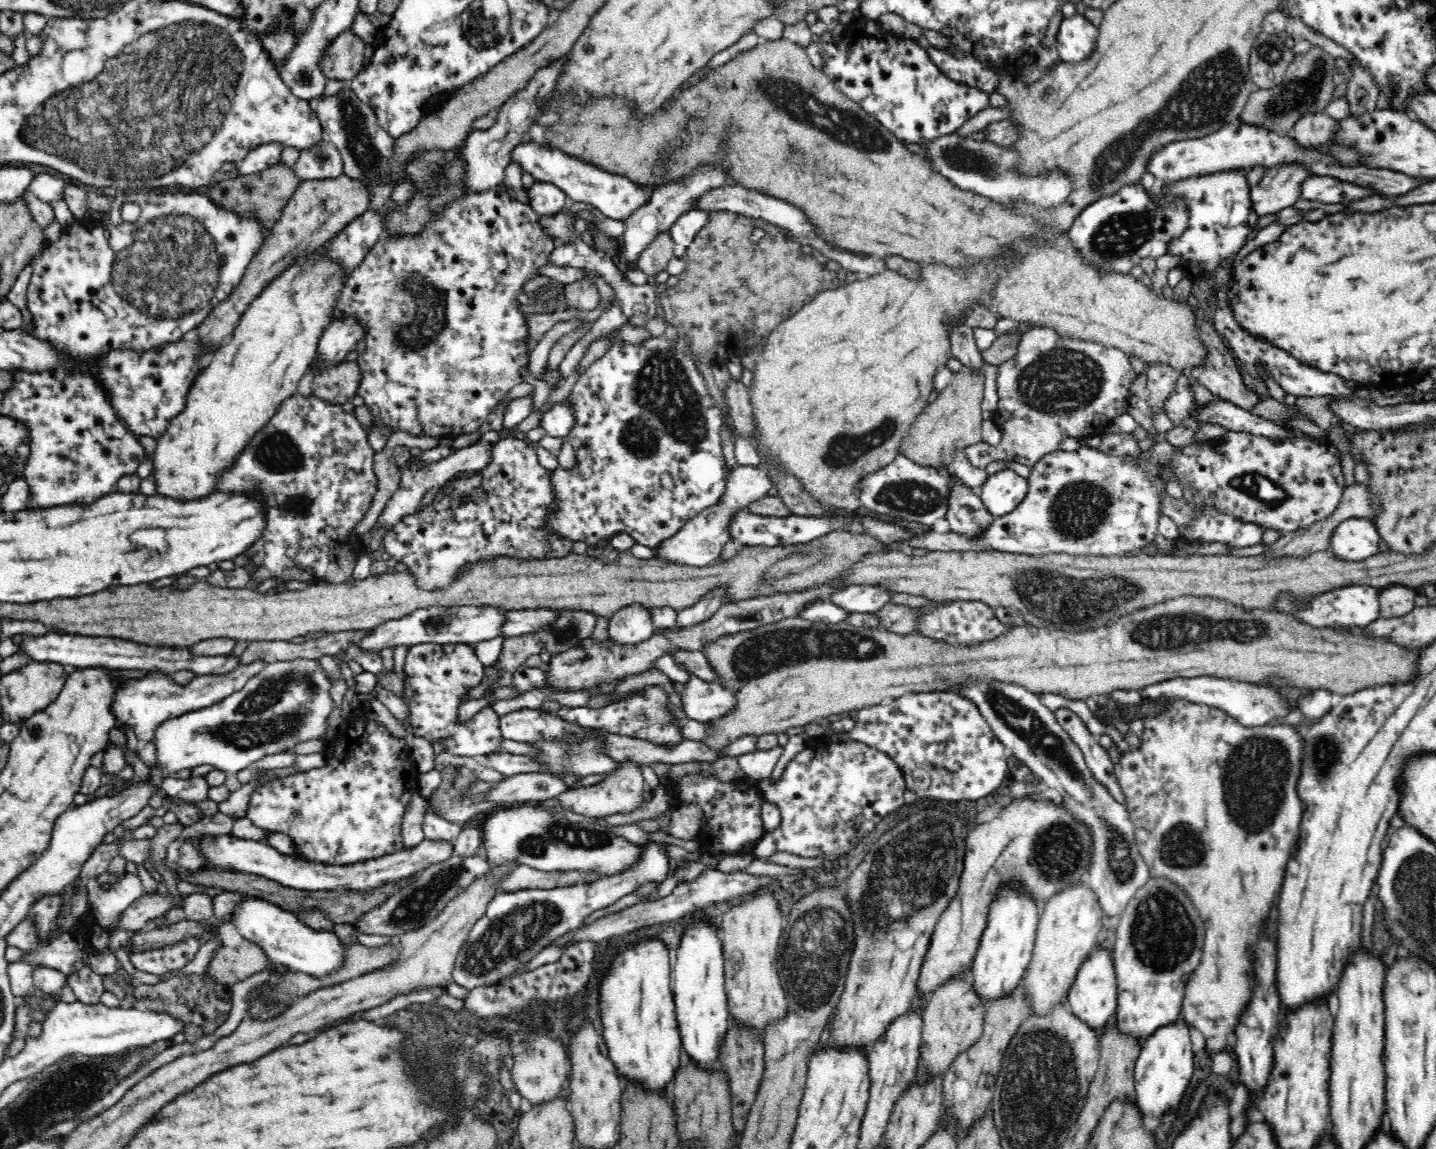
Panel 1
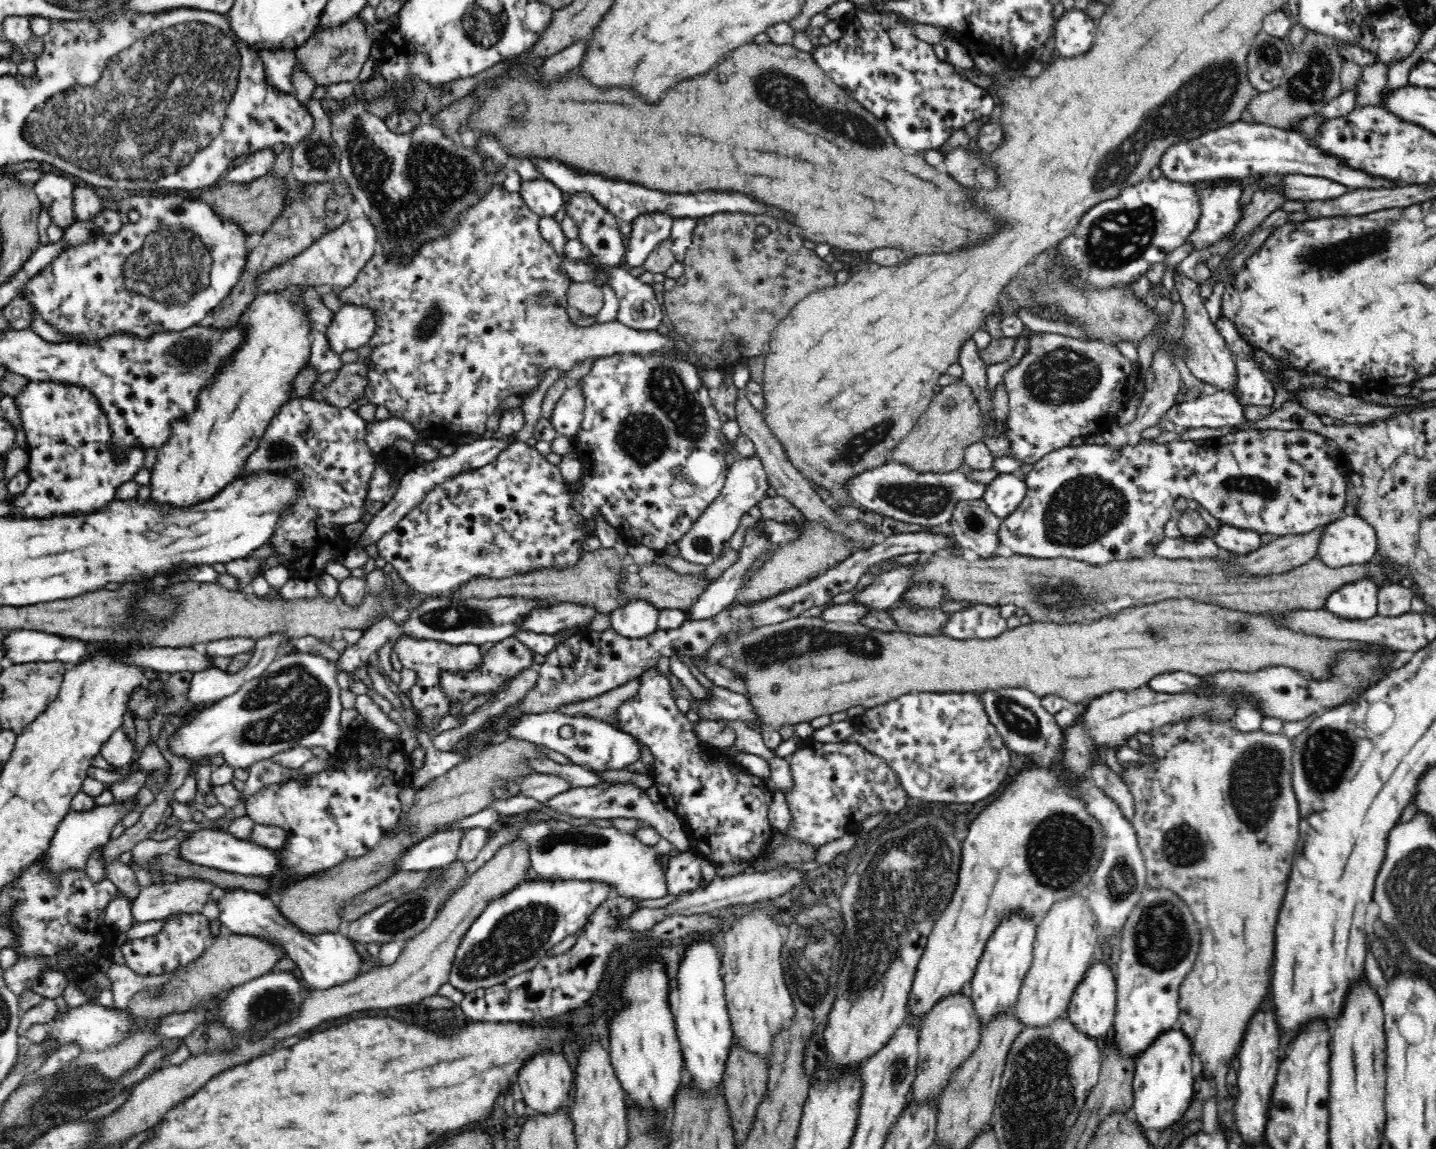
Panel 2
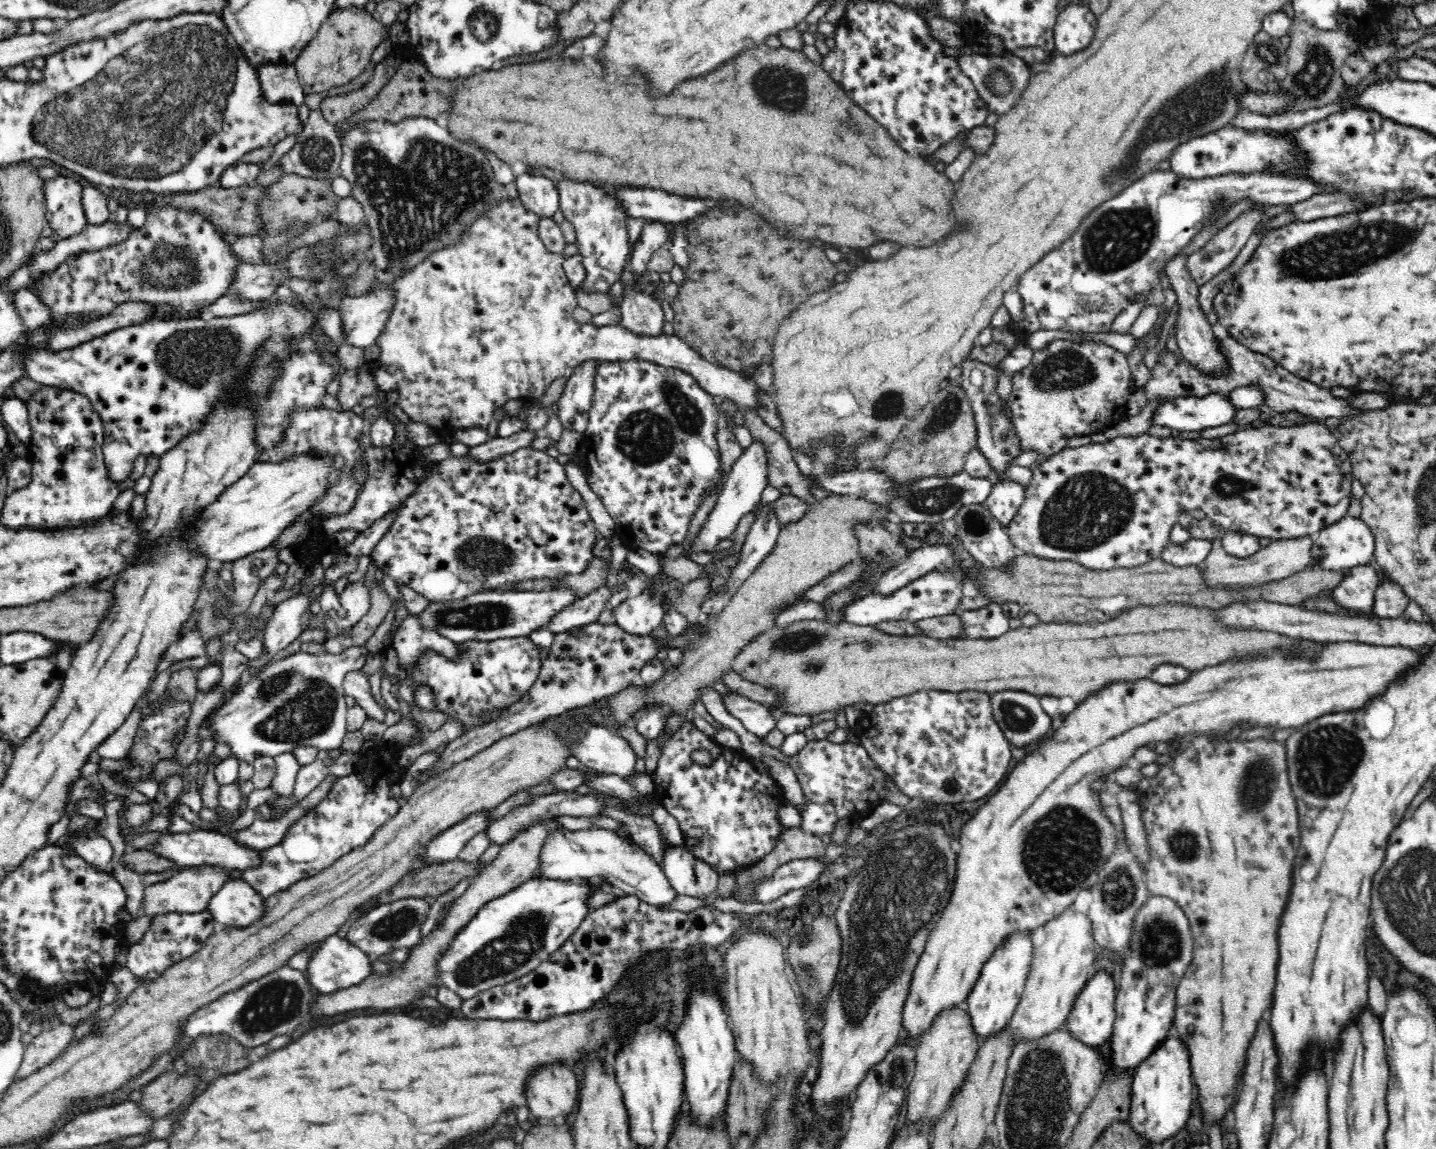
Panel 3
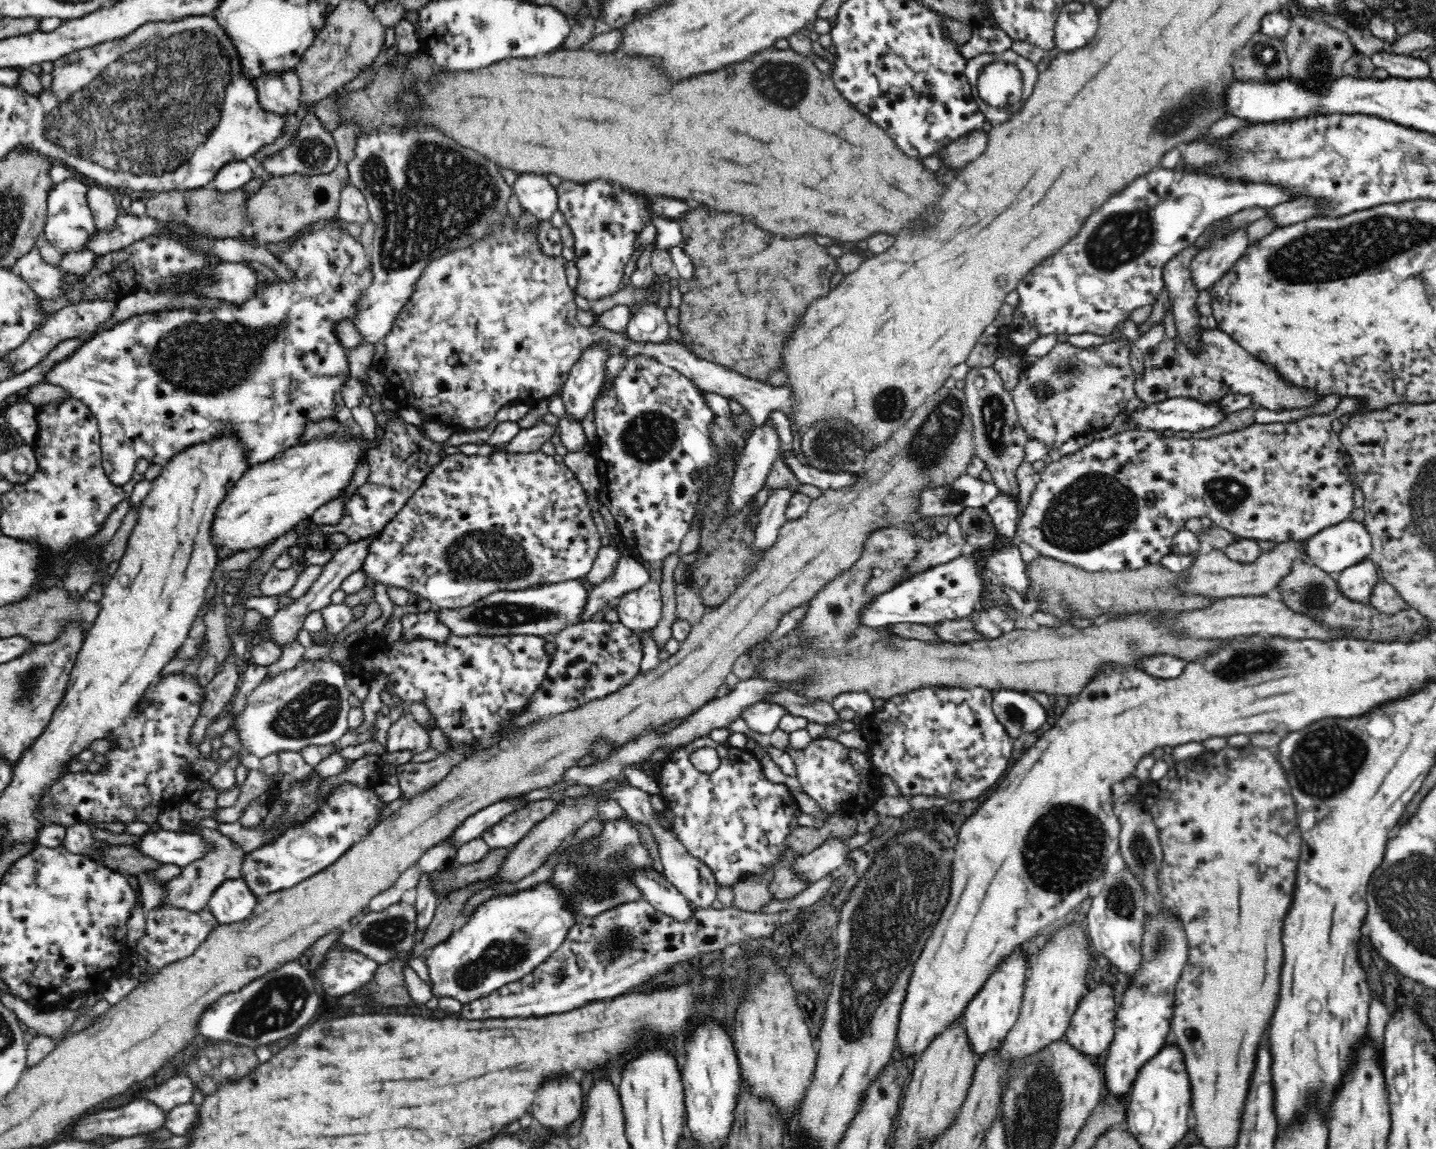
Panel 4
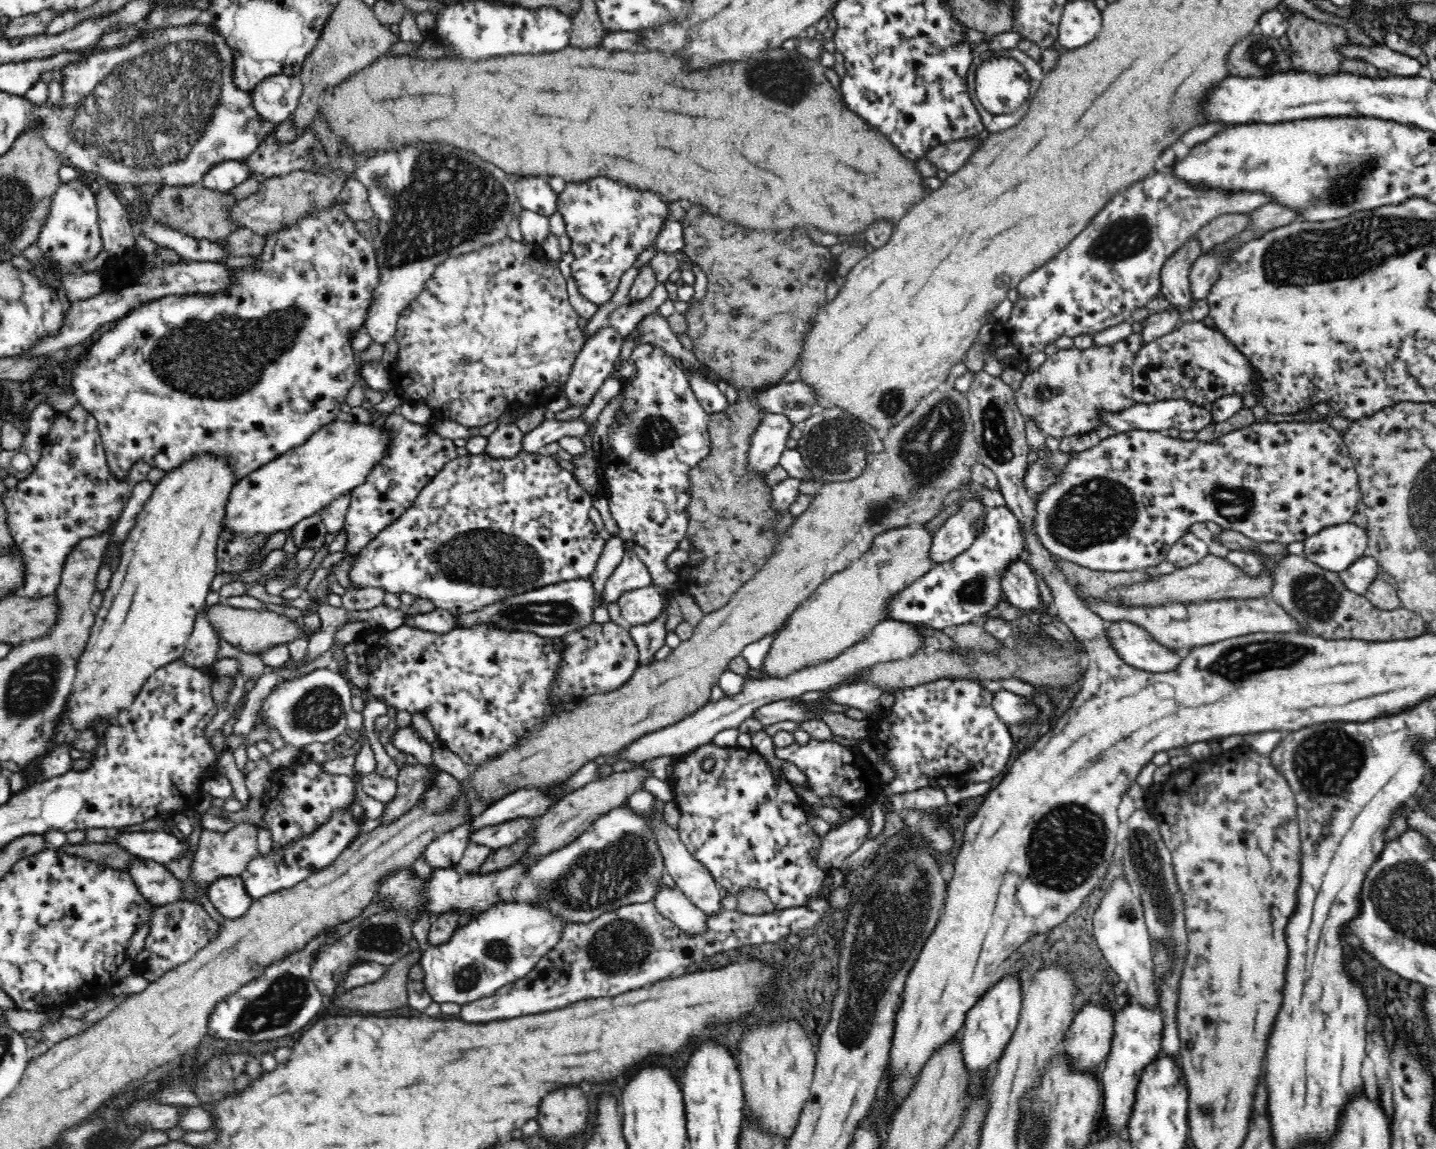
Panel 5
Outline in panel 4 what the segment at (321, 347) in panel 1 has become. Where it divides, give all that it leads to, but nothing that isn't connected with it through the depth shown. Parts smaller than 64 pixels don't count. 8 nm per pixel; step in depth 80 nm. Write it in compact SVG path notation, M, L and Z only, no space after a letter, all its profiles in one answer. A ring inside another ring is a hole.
M388 128L370 134L358 134L354 157L346 163L348 181L346 186L356 188L364 195L370 221L374 223L372 248L367 251L371 262L372 283L365 294L356 300L352 312L352 325L362 335L362 343L380 342L392 328L402 306L413 294L415 283L429 261L444 252L466 248L472 242L486 236L491 225L505 222L509 216L508 200L512 190L498 173L498 166L482 154L462 148L442 132L426 128Z

